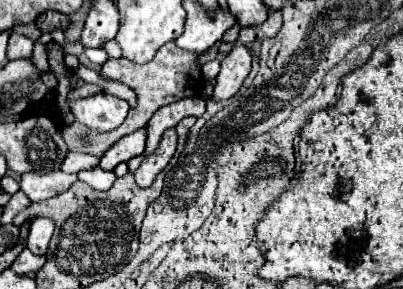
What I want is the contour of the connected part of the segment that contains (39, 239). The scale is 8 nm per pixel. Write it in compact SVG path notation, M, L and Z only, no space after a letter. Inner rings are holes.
M38 217L32 221L30 225L30 233L26 239L26 247L34 253L34 255L46 255L50 237L54 231L54 221L46 219L46 217Z

